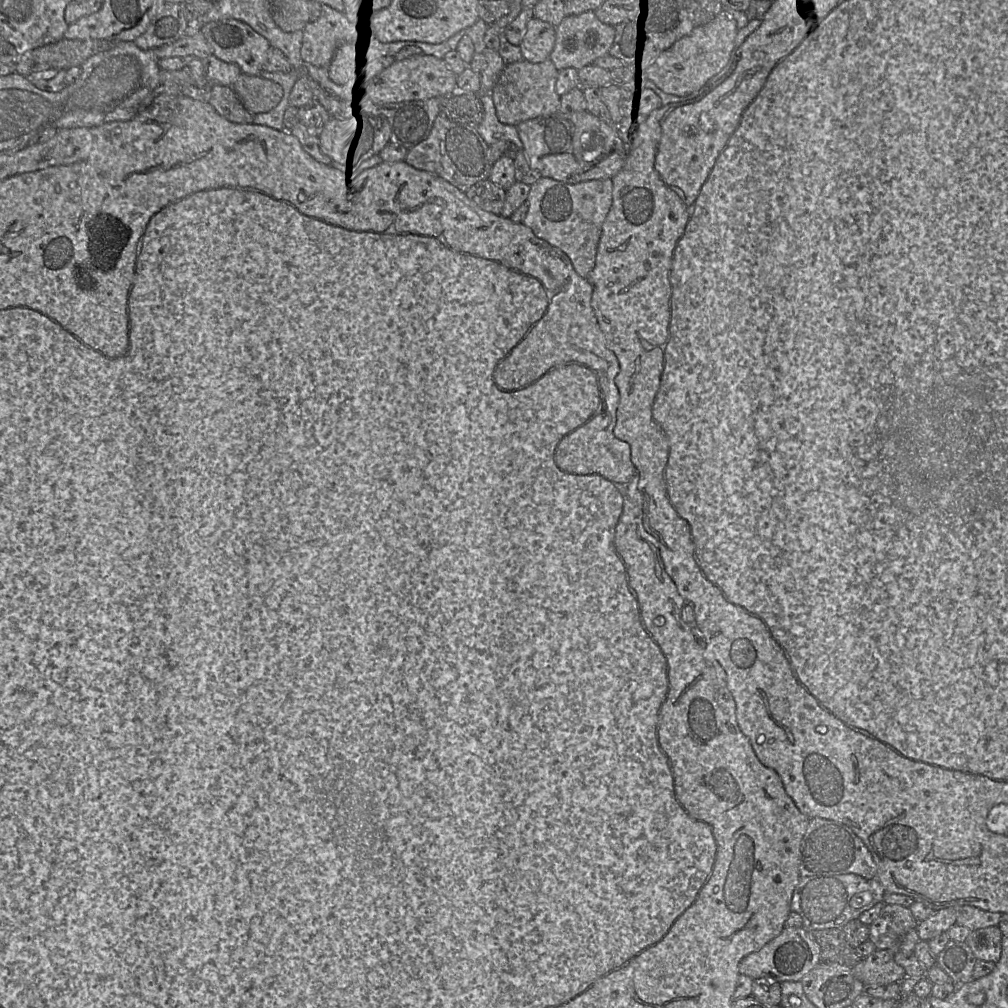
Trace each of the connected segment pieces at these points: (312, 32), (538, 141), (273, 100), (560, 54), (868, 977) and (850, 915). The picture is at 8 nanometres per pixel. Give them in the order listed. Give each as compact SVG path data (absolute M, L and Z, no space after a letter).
M322 5L321 8L320 17L316 21L309 22L303 29L301 58L305 65L328 67L336 50L342 45L352 45L358 52L375 50L377 59L377 49L381 44L382 36L357 30L348 21L343 11L337 11L328 5Z
M558 111L550 116L523 121L516 128L529 166L539 171L543 177L568 184L612 179L622 169L628 154L615 125L589 111Z
M241 73L231 88L252 115L273 110L283 95L280 85L260 75Z
M587 11L578 15L566 15L555 30L555 45L549 59L558 71L565 68L579 70L592 64L597 58L607 55L615 36L615 28L601 22L595 11Z
M876 949L852 968L853 974L866 987L901 982L906 978L906 972L895 962L894 956L889 949Z
M854 873L834 876L800 876L796 885L791 911L802 917L802 927L808 931L842 928L849 921L859 918L866 910L883 901L885 888L878 879L866 879Z

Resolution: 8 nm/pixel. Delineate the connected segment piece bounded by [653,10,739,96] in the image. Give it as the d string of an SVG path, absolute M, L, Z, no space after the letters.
M723 10L713 20L695 28L659 55L653 67L656 79L672 95L695 94L707 81L733 63L738 31L732 11Z

